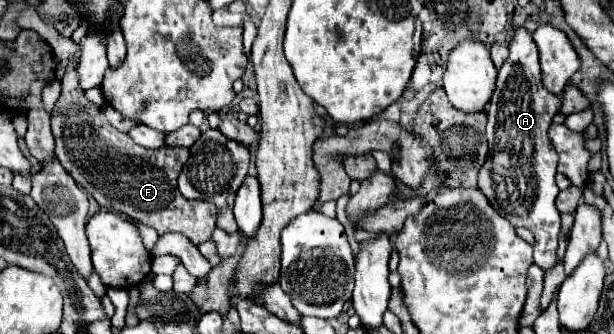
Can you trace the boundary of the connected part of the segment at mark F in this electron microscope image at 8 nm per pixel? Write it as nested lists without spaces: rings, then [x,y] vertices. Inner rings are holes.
[[[72,62],[66,68],[62,92],[52,110],[52,134],[56,138],[58,162],[102,208],[122,212],[138,222],[154,226],[158,234],[180,232],[194,246],[200,246],[212,236],[216,206],[206,200],[188,200],[178,194],[176,178],[188,160],[188,148],[146,150],[128,134],[112,128],[102,108],[84,96],[78,82],[78,70]]]

